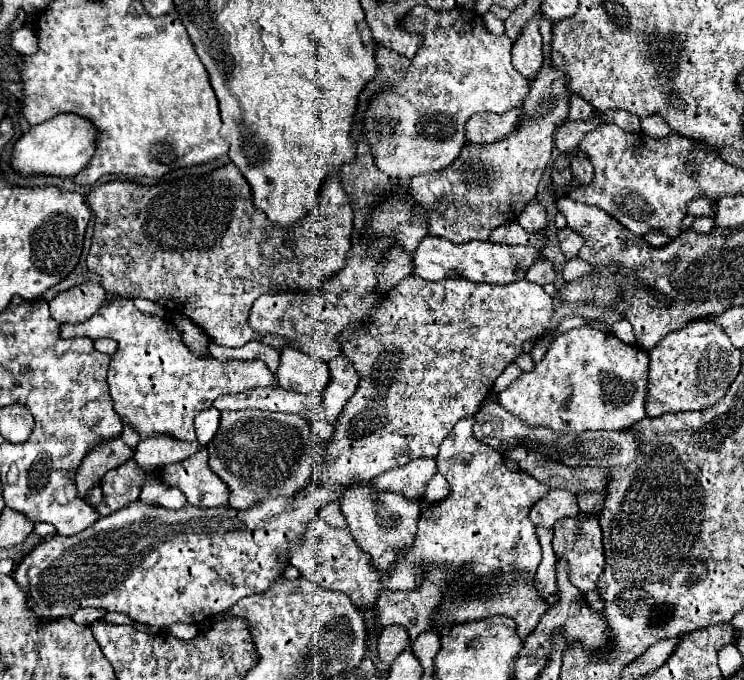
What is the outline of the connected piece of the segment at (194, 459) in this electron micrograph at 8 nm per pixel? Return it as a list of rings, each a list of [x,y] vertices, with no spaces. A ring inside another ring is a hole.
[[[200,449],[184,461],[164,465],[156,471],[158,479],[166,485],[178,487],[190,505],[196,507],[222,507],[228,503],[228,487],[208,467],[208,451]]]

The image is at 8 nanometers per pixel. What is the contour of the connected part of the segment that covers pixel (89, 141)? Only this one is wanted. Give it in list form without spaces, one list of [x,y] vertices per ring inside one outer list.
[[[60,113],[46,123],[34,125],[28,133],[24,133],[16,145],[14,145],[14,157],[12,157],[12,167],[24,175],[60,175],[60,177],[70,177],[80,173],[88,161],[94,155],[96,149],[96,127],[92,121],[84,117],[76,117],[74,113]]]

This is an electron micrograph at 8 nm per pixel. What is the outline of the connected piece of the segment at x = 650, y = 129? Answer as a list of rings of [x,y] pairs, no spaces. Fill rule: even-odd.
[[[658,115],[642,119],[642,131],[648,133],[650,137],[666,137],[671,133],[671,129]]]

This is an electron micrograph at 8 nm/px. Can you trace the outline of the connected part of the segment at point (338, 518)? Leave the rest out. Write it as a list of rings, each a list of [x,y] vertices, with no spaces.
[[[330,501],[320,509],[320,519],[324,519],[330,527],[346,527],[346,519],[340,513],[340,505],[336,501]]]

